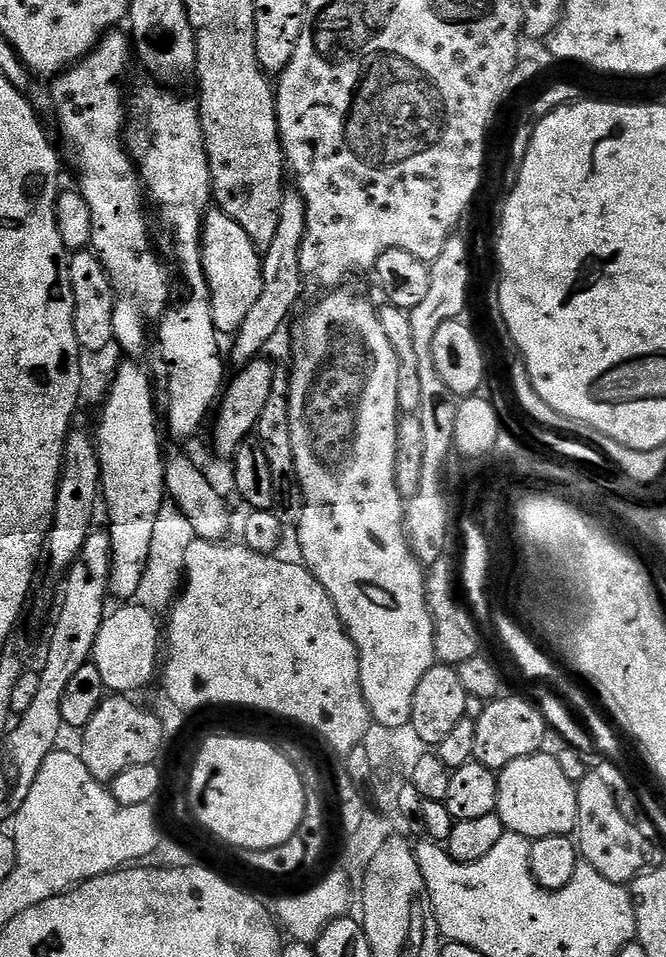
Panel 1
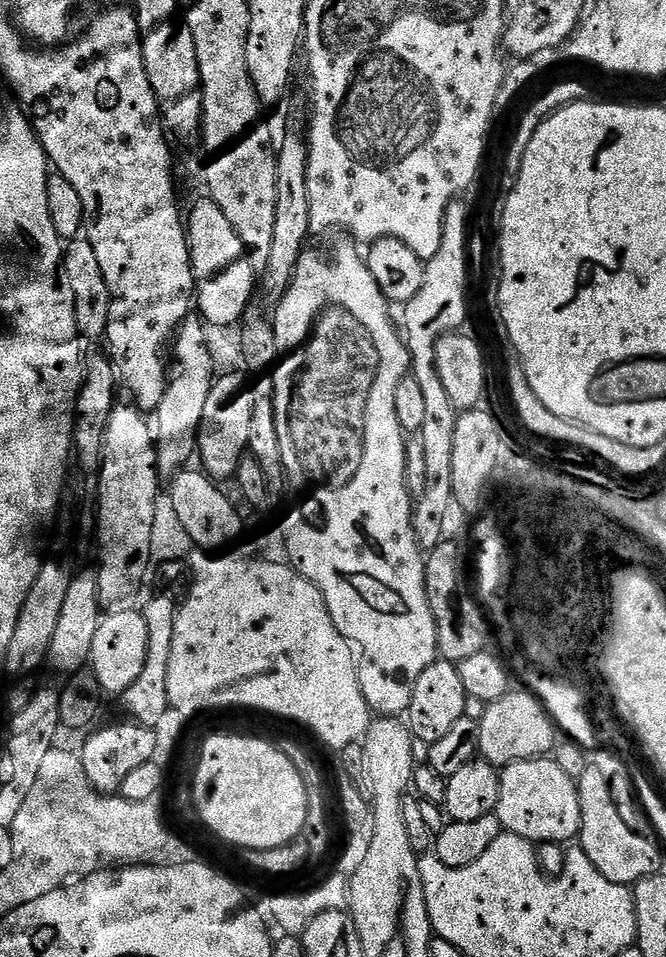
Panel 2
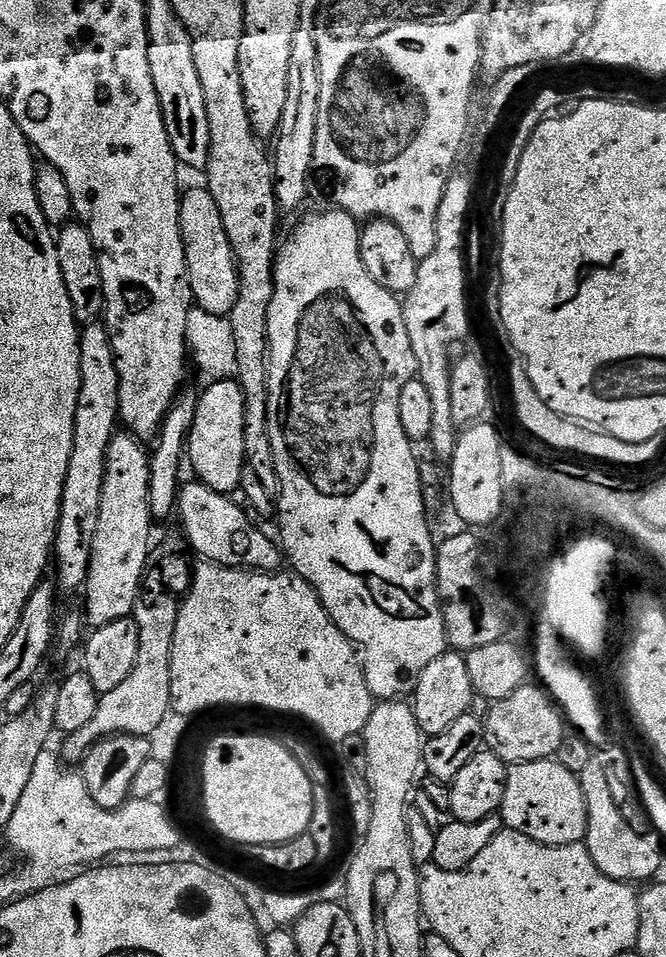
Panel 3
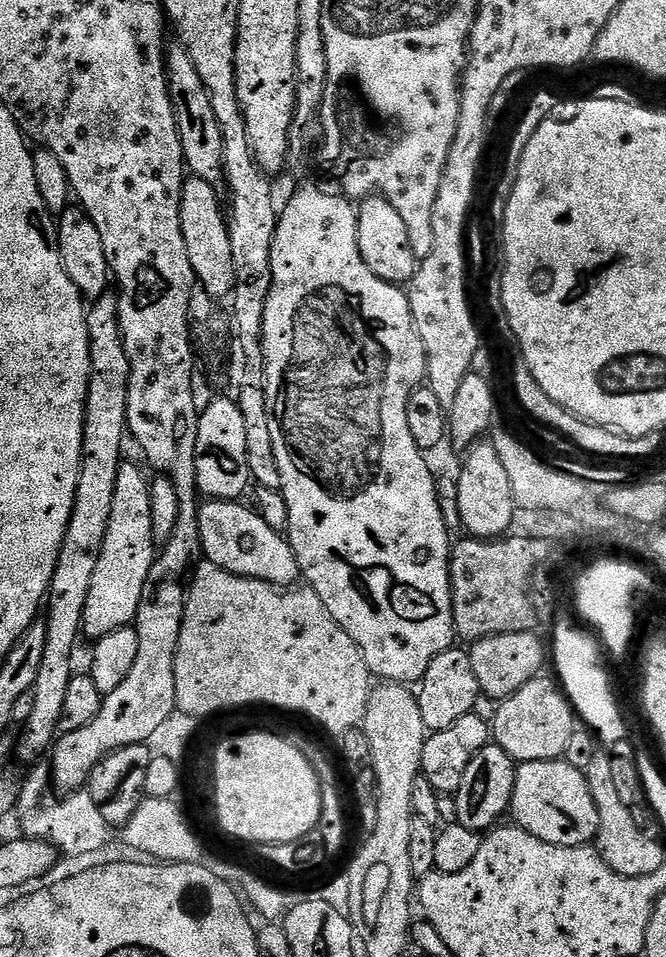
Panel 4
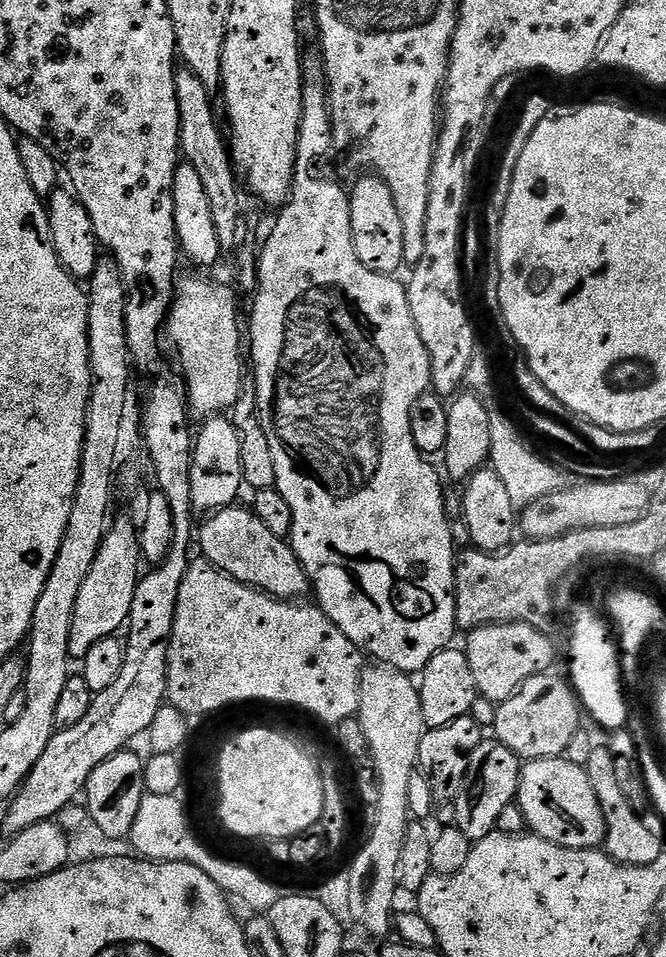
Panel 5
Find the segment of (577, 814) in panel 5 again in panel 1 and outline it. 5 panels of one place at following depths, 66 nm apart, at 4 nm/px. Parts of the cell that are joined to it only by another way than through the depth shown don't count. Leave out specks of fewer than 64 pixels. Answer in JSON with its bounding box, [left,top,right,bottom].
[496,750,578,842]

